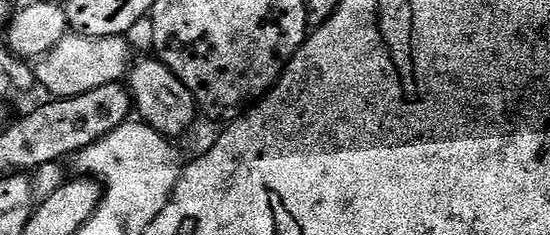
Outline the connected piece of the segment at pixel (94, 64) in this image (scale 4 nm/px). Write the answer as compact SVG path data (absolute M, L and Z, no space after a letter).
M67 33L42 56L32 67L33 78L50 93L53 98L66 99L97 90L98 87L117 84L125 78L130 65L128 39L123 37L88 37Z

